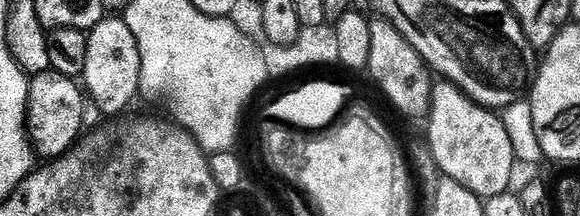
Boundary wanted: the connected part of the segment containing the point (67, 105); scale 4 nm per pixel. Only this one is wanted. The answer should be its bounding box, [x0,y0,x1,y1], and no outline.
[26,70,86,158]

